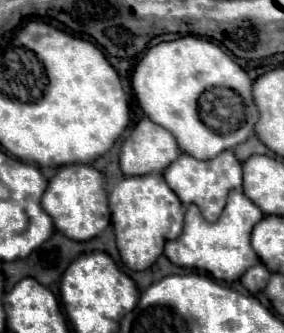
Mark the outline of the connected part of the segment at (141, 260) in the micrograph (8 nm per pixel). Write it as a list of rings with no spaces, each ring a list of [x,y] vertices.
[[[161,174],[125,178],[109,194],[109,210],[117,250],[123,264],[131,270],[147,270],[163,254],[163,246],[167,240],[165,234],[171,228],[171,202],[177,202],[177,196],[167,186]]]

